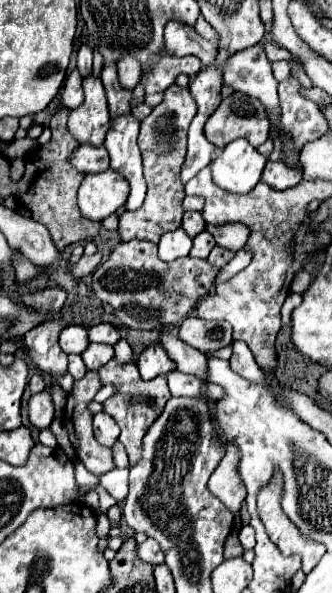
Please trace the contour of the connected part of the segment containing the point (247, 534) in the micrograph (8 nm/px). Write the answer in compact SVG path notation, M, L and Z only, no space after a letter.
M244 525L238 532L239 541L245 550L253 549L255 540L255 531L250 525Z

